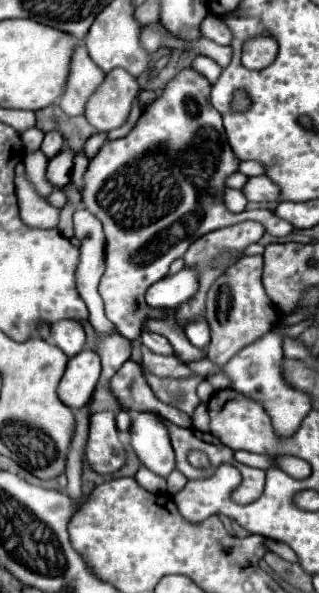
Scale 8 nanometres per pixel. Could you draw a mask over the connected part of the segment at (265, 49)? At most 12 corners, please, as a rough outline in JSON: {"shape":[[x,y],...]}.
{"shape":[[272,34],[244,42],[242,64],[262,70],[274,62],[278,42]]}

